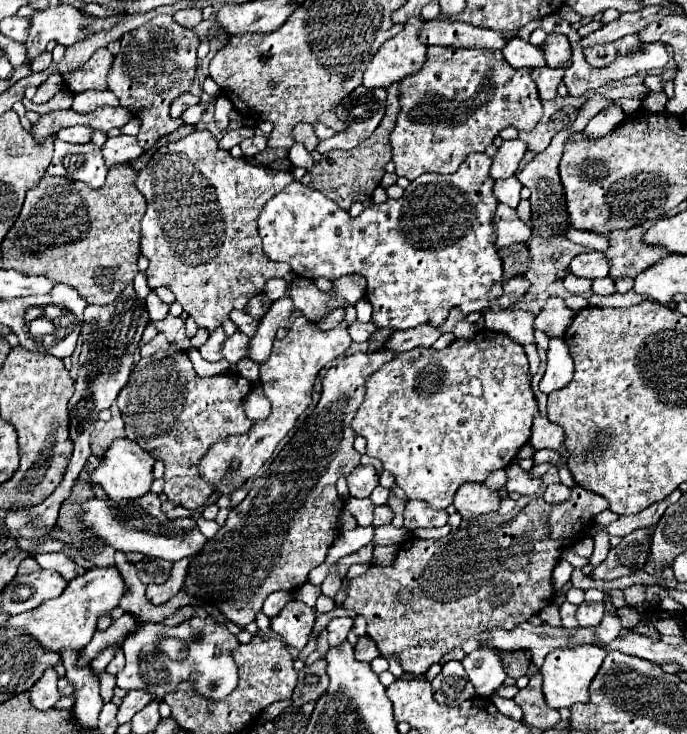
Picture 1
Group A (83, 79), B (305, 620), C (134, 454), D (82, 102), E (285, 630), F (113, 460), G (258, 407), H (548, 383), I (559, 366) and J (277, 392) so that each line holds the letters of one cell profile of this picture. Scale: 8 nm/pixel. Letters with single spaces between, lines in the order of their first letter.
A
B E
C F
D
G
H I
J

